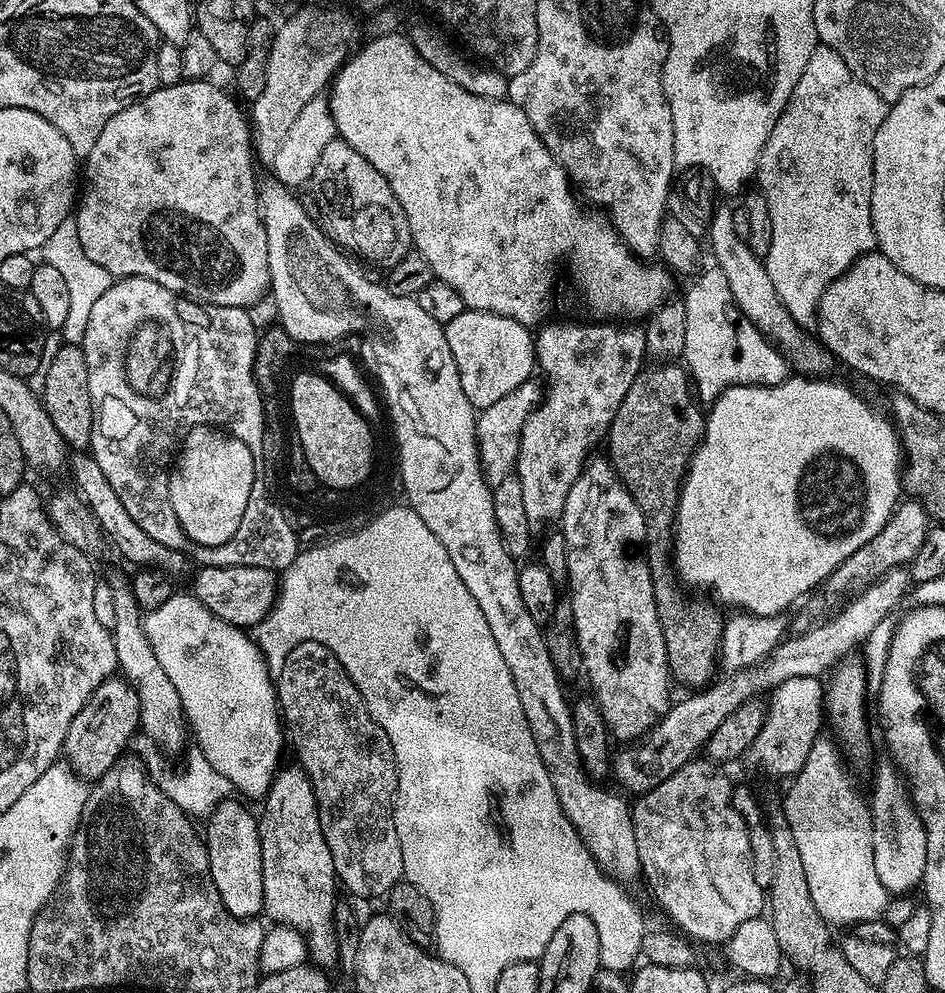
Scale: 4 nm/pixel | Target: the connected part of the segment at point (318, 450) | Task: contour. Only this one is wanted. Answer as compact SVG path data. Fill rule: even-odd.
M316 370L298 371L292 380L290 403L294 406L294 422L300 423L302 446L308 448L310 470L317 472L318 478L326 481L326 486L354 486L356 480L361 480L364 472L368 472L368 438L374 434L373 429L366 427L365 422L360 418L357 405Z

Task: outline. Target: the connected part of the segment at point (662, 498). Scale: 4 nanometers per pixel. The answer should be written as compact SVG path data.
M656 362L651 366L645 367L638 378L634 378L634 386L626 390L626 398L622 398L622 406L618 406L618 414L614 414L614 422L608 428L606 455L612 461L612 469L630 490L634 502L638 502L646 522L648 569L652 572L669 673L684 684L704 686L713 679L712 667L718 664L725 617L720 616L715 603L707 604L704 600L684 596L685 589L674 575L670 557L676 526L676 499L680 497L688 463L704 435L705 413L702 408L700 412L699 403L692 404L690 376L679 363Z

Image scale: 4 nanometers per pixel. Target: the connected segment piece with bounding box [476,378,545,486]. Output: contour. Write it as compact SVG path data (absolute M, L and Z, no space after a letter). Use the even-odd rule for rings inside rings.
M533 378L522 382L522 386L517 386L515 390L510 390L510 394L504 395L500 401L479 409L476 417L476 441L480 447L480 465L489 485L495 486L498 482L502 482L502 478L515 473L516 455L520 453L522 426L544 399L544 393L541 381Z

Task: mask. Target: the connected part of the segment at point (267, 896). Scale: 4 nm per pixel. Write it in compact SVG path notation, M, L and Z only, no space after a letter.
M299 766L281 767L272 780L268 795L262 801L262 807L264 807L264 813L259 813L258 823L262 846L263 915L269 916L269 921L277 924L289 924L294 930L303 934L304 939L308 941L308 954L313 965L335 965L340 955L336 949L332 913L336 911L338 881L334 870L334 858L330 858L330 846L326 846L326 838L322 834L314 786L308 781L308 775L304 769Z

